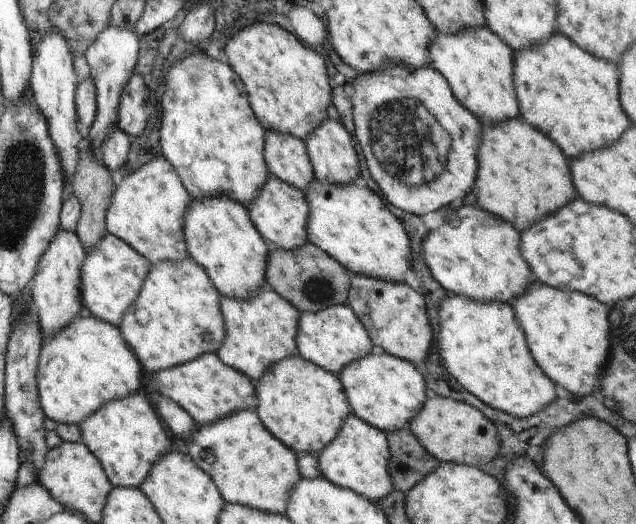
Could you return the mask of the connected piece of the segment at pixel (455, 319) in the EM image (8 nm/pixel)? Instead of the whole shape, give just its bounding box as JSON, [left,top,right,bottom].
[438,295,556,419]

